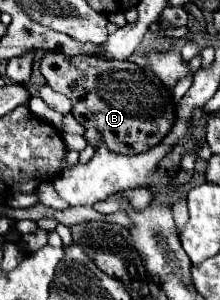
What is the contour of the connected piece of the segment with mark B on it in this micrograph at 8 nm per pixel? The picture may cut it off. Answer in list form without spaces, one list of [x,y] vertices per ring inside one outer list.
[[[46,53],[40,59],[40,73],[46,79],[46,85],[54,91],[66,95],[72,101],[72,115],[86,129],[84,139],[94,147],[94,141],[102,141],[110,151],[118,155],[138,155],[152,147],[156,147],[174,125],[174,101],[170,91],[162,85],[154,73],[132,63],[132,61],[116,61],[94,55],[62,55],[62,53]]]

